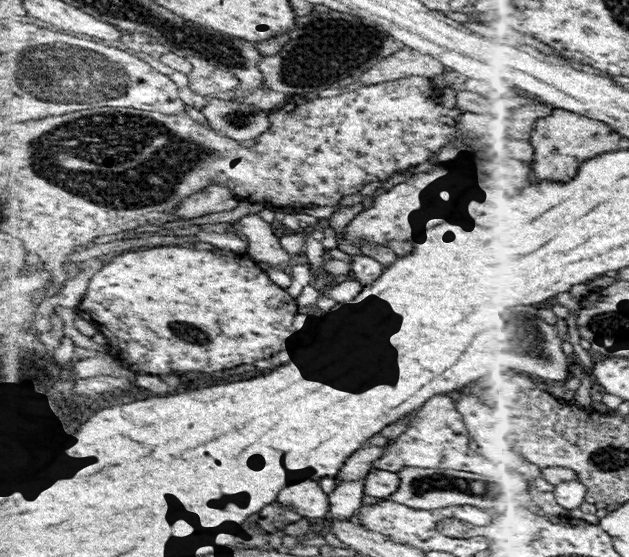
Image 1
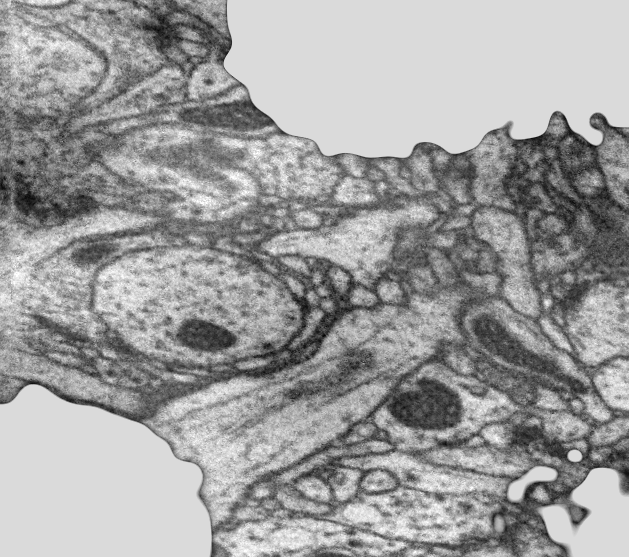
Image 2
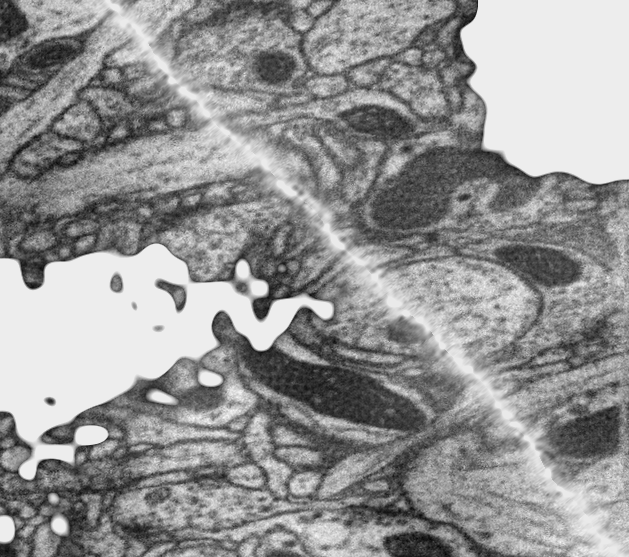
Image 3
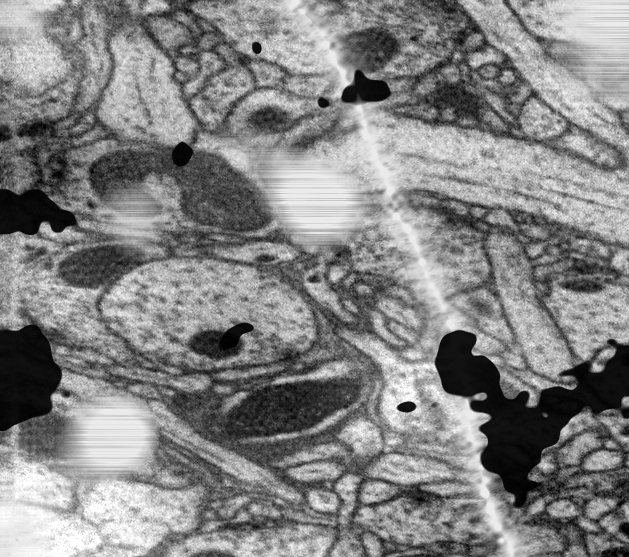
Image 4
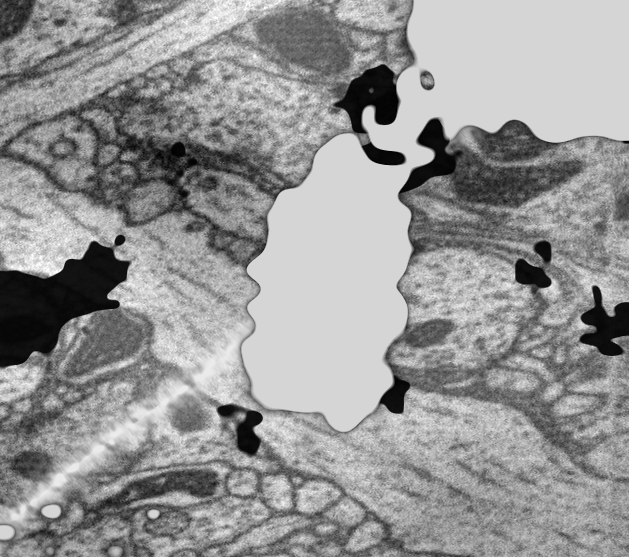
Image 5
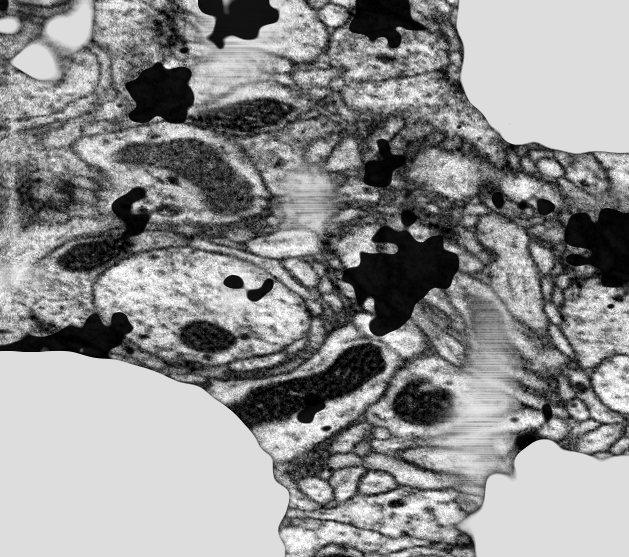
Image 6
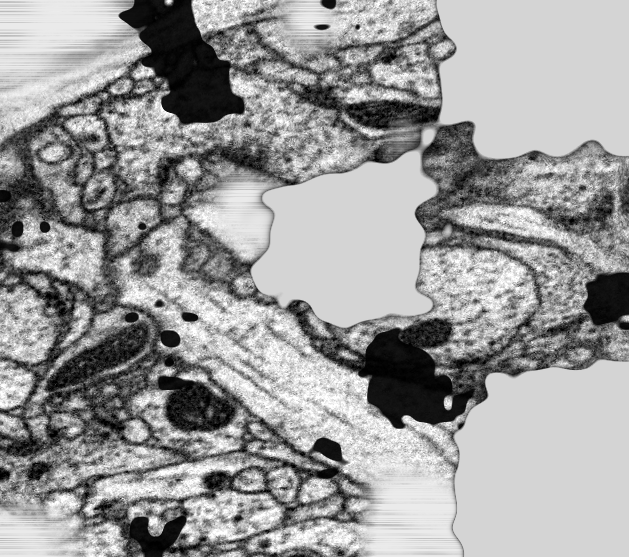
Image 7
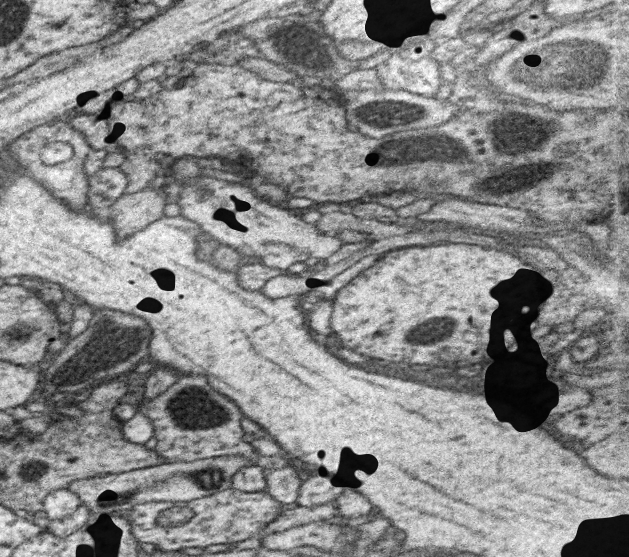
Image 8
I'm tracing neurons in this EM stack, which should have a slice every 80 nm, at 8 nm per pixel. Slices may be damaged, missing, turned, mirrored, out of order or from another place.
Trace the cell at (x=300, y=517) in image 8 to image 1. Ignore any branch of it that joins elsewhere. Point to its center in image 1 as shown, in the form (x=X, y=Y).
(x=378, y=546)

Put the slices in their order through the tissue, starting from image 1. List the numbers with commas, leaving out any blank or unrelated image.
1, 5, 8, 7, 2, 6, 3, 4

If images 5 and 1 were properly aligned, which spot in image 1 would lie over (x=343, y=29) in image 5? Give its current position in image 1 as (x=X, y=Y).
(x=290, y=41)

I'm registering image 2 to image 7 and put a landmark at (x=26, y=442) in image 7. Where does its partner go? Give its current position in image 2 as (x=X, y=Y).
(x=602, y=442)

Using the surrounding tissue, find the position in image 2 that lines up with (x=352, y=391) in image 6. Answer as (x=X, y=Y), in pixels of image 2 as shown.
(x=352, y=391)

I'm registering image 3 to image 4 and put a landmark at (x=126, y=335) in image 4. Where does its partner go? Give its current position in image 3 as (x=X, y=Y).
(x=511, y=337)

